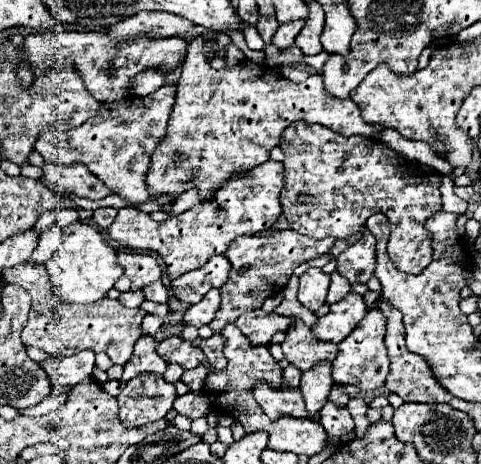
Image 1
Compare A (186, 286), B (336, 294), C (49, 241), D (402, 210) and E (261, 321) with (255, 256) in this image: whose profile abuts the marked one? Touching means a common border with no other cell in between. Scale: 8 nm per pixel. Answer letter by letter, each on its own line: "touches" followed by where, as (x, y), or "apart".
A: touches (229, 271)
B: apart
C: apart
D: touches (312, 237)
E: touches (245, 311)

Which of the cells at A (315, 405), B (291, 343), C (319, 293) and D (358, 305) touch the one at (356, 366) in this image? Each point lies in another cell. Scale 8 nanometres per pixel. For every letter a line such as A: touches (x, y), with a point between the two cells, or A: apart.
A: touches (331, 373)
B: touches (336, 353)
C: apart
D: touches (356, 326)

